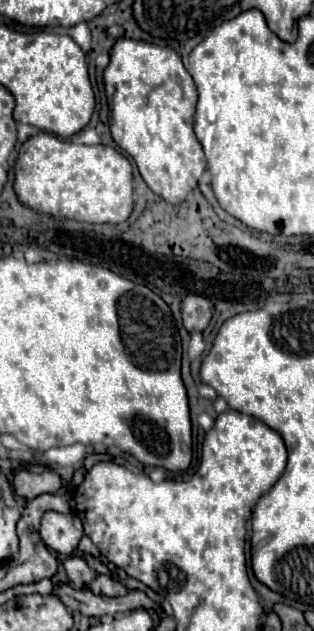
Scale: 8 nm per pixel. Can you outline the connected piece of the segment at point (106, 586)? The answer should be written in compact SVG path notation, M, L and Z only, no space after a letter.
M98 574L92 584L90 584L90 590L94 594L104 594L104 596L126 596L128 594L128 588L118 582L118 580L112 580L110 576L104 576L104 574Z

